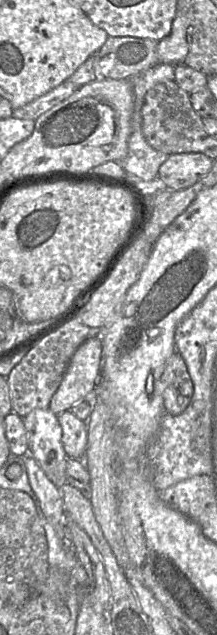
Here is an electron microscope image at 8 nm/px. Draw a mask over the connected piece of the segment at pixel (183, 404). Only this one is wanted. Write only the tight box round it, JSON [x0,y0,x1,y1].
[160,351,193,414]

